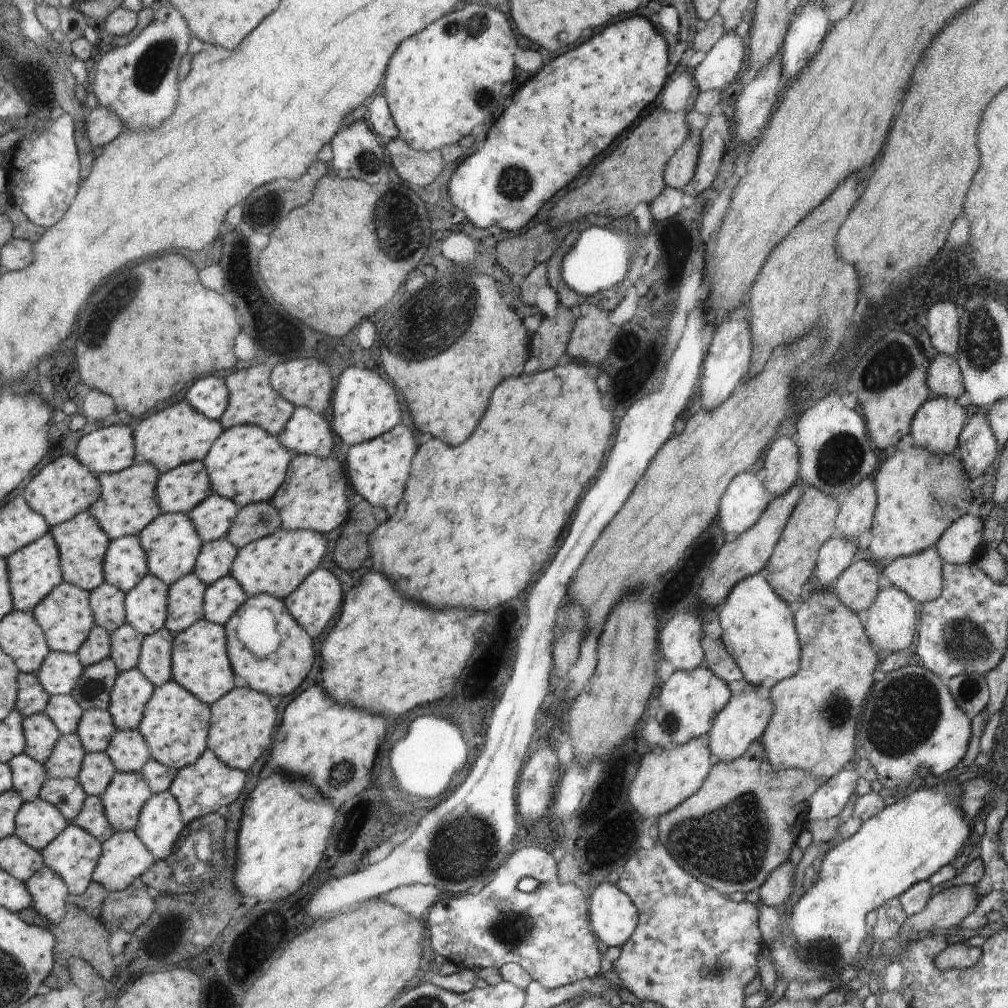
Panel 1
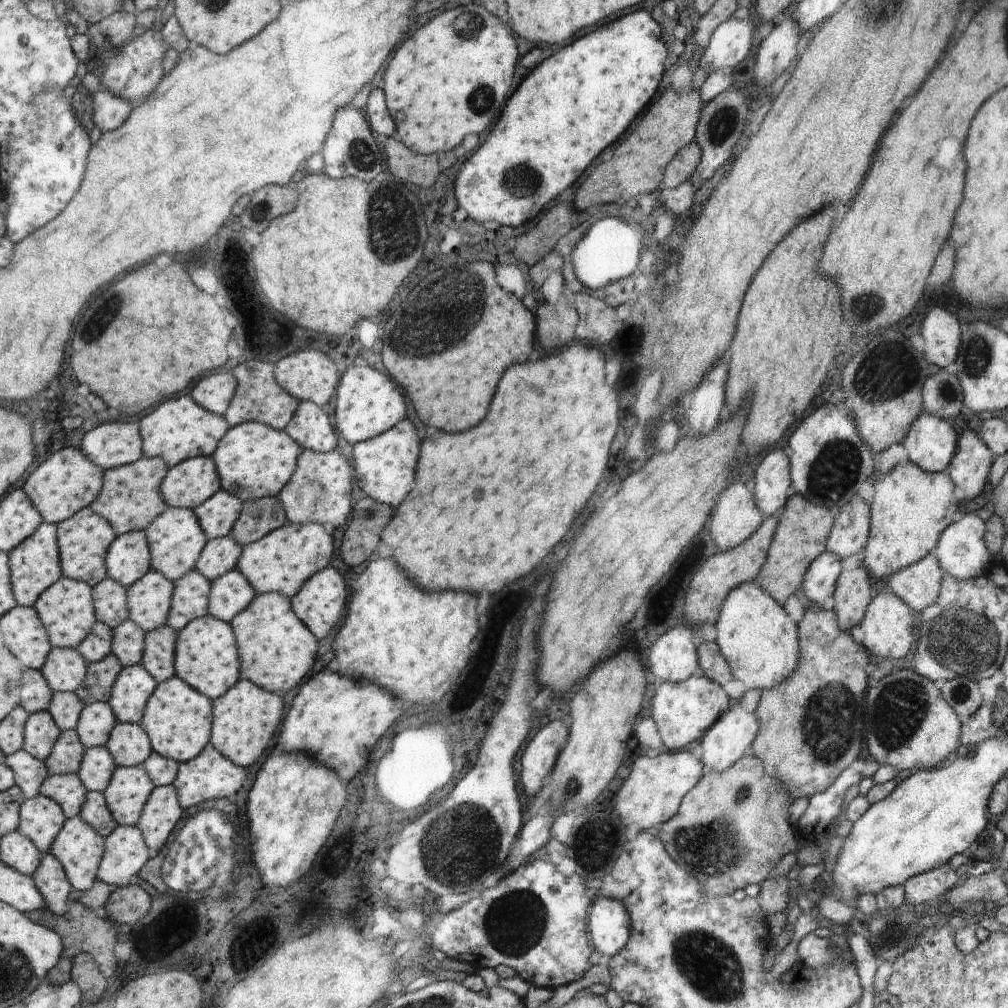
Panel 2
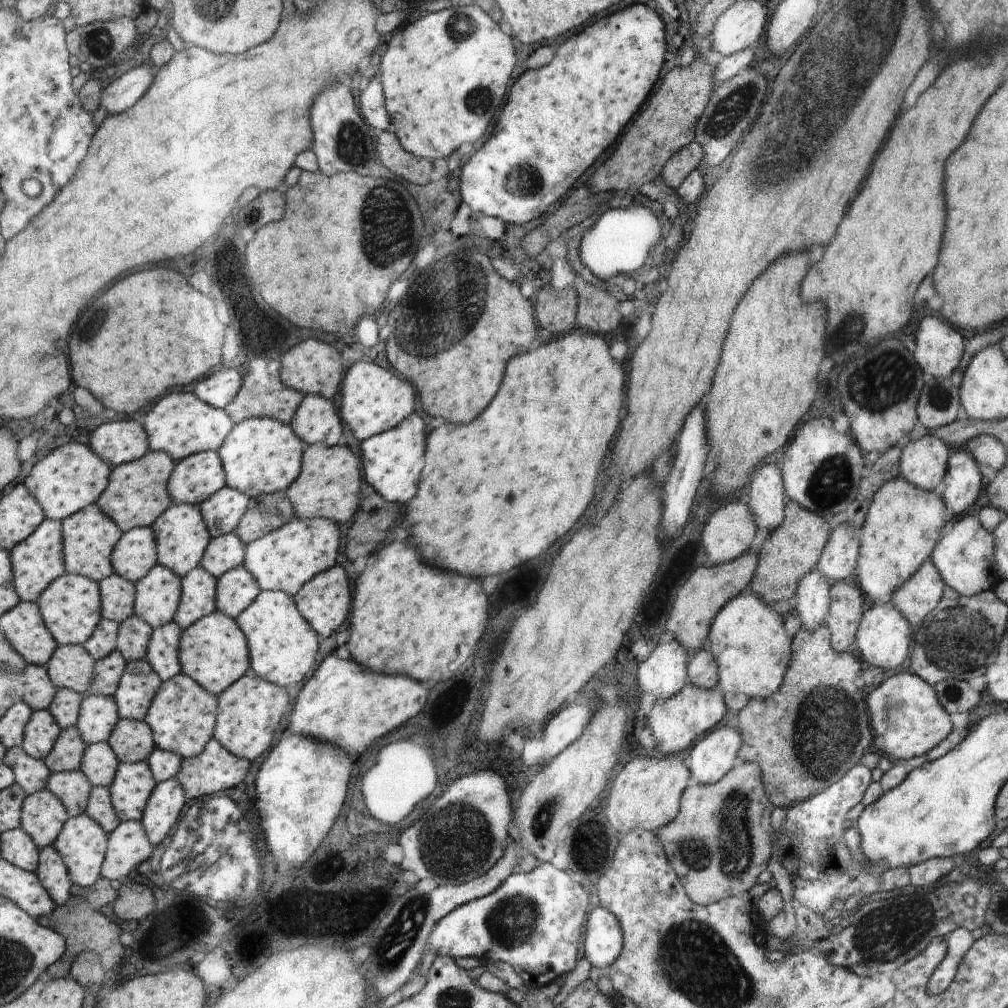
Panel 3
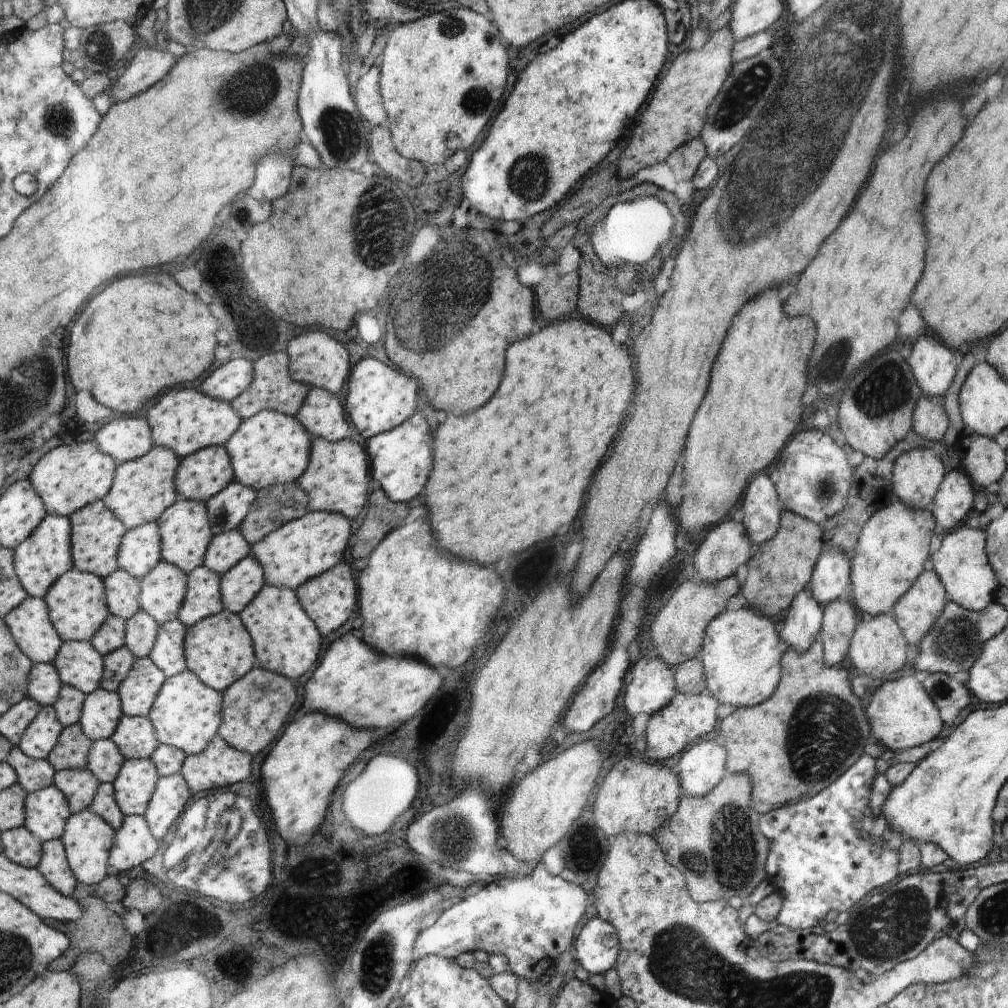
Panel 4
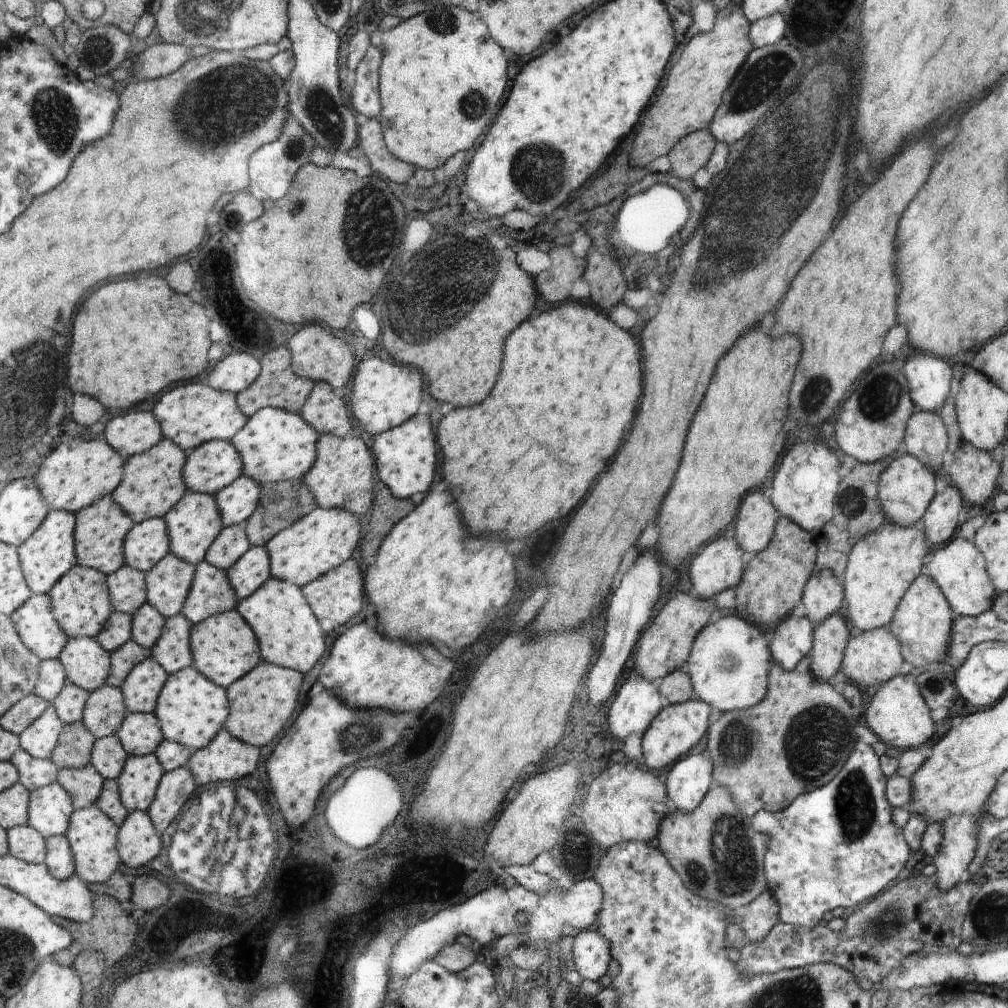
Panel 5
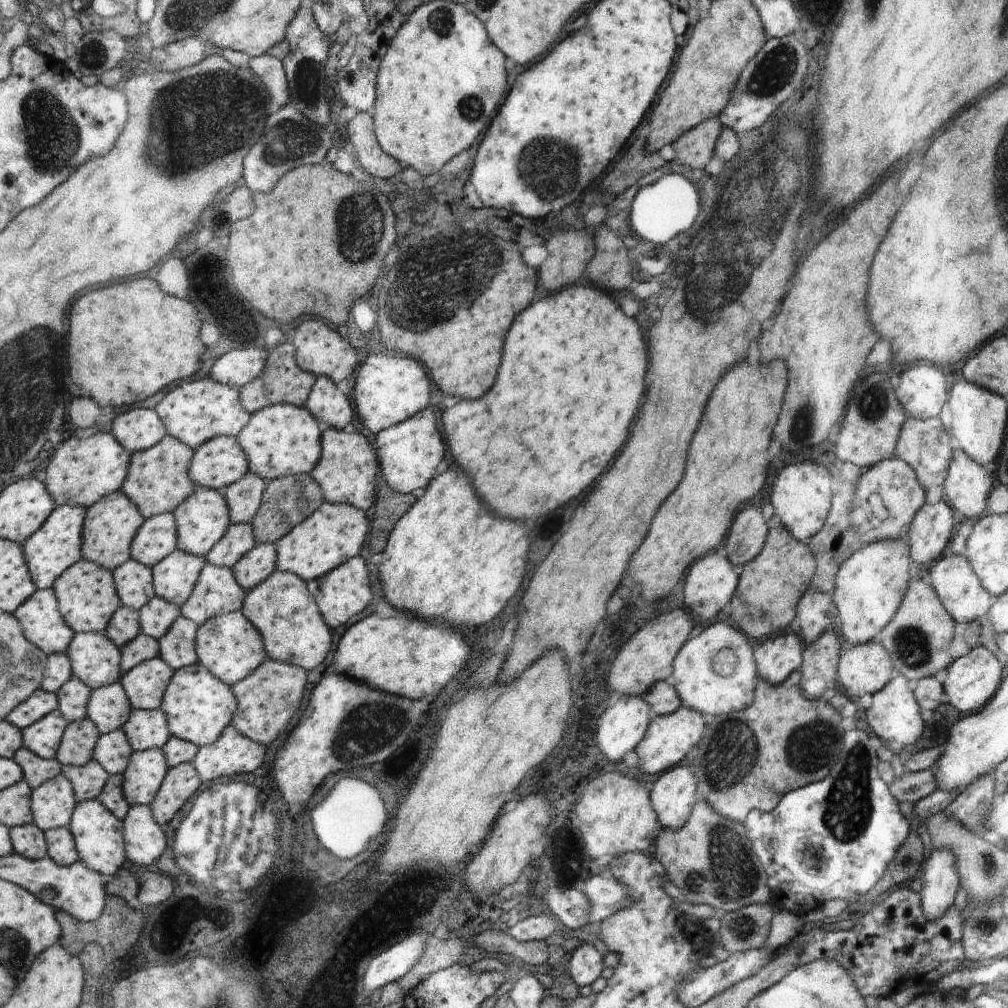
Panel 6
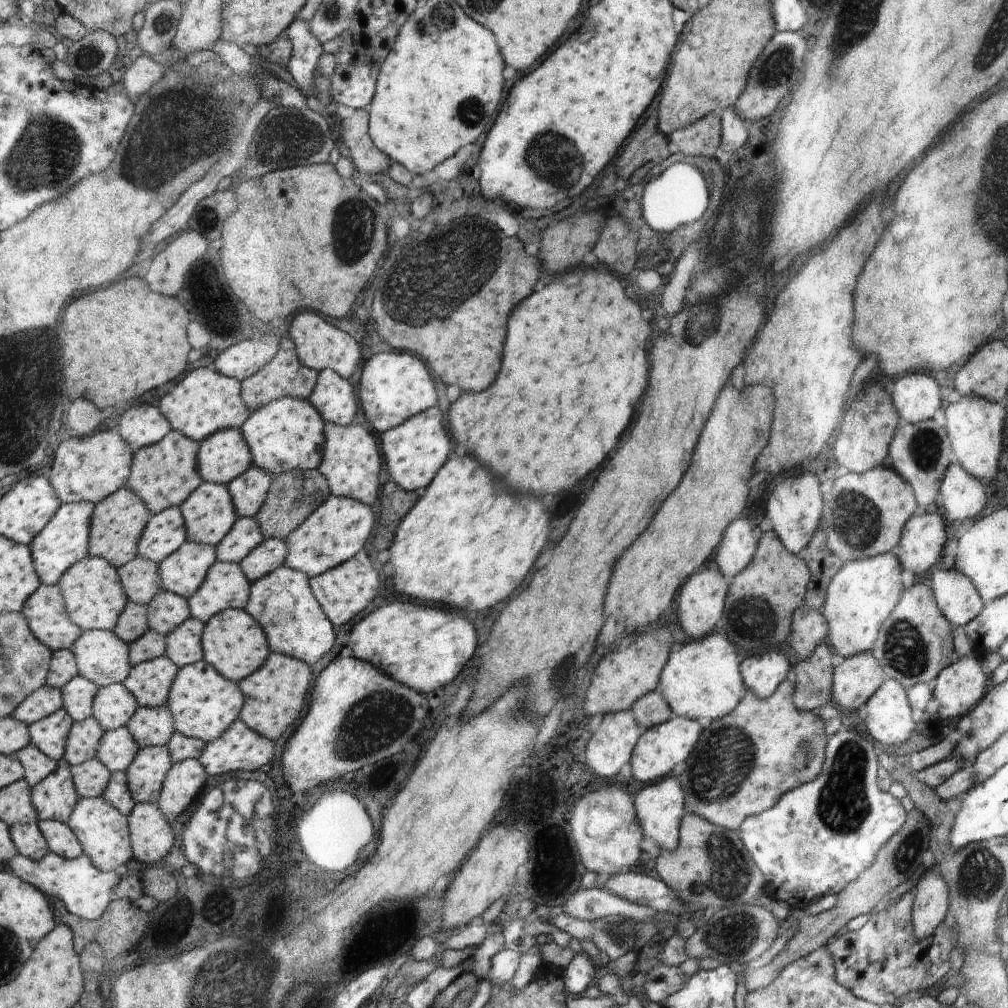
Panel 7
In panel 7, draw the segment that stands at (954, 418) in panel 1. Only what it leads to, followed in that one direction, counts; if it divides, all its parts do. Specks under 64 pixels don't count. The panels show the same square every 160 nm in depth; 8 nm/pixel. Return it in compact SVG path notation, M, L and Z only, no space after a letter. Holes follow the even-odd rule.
M886 464L870 470L870 474L850 474L834 482L832 490L826 494L826 512L823 510L822 528L827 538L827 549L837 556L842 564L853 560L862 560L882 553L896 550L900 542L904 524L916 512L916 497L909 482L906 482L894 469Z

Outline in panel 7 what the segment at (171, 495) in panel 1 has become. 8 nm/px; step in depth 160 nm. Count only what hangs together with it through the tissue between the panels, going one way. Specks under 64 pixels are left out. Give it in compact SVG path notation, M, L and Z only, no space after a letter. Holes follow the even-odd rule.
M241 429L218 430L200 444L197 468L205 482L228 485L253 465L253 452Z

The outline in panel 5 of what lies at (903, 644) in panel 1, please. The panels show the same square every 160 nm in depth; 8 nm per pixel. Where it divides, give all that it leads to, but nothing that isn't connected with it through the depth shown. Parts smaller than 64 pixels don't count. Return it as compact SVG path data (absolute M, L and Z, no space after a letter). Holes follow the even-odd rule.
M889 626L857 632L850 639L846 649L842 672L860 688L889 681L892 676L896 677L896 674L900 672L900 666L904 664L903 654L900 654L900 645L899 638L890 630Z

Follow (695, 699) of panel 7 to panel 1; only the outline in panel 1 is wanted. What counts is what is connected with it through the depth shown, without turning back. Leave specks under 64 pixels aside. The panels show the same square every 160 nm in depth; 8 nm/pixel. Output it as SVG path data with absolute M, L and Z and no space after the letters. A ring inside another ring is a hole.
M760 574L746 577L724 599L721 607L719 623L723 633L720 639L725 643L730 654L733 655L748 684L757 687L766 678L772 678L772 680L778 682L782 679L790 678L792 674L798 672L801 647L801 644L798 644L799 636L796 636L798 622L794 622L792 612L790 612L786 600L774 590L774 586L766 578Z

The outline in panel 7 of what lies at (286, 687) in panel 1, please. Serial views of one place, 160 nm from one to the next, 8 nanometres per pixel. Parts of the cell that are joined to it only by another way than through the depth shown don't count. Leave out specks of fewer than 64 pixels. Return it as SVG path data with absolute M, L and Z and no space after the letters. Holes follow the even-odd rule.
M280 566L271 574L266 574L252 584L246 613L261 624L269 640L271 652L288 654L313 666L334 646L332 624L312 595L310 576L305 571L292 570L290 566Z

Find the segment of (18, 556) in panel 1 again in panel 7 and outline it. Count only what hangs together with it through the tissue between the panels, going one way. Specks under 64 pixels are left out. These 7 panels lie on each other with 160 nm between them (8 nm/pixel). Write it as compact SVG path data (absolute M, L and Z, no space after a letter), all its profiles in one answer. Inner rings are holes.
M94 502L64 503L53 522L32 542L31 550L36 560L38 573L43 584L60 585L78 562L91 555L92 526L96 504Z

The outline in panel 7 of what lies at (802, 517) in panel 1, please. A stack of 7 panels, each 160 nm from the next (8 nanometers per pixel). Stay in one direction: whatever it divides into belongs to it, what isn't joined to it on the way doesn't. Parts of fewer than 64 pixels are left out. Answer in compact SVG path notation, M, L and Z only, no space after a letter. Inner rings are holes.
M770 530L762 546L758 546L758 558L753 558L748 570L734 578L734 590L730 590L730 602L726 602L726 618L720 632L734 638L734 646L756 655L780 648L790 632L792 612L805 605L810 580L807 562L790 553L778 534Z

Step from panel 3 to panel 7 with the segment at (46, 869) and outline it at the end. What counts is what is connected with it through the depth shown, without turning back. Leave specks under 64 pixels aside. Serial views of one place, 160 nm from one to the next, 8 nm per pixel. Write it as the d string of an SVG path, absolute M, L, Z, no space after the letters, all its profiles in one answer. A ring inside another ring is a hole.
M43 820L39 821L38 825L45 837L49 839L52 852L67 859L80 858L86 852L81 839L69 823Z

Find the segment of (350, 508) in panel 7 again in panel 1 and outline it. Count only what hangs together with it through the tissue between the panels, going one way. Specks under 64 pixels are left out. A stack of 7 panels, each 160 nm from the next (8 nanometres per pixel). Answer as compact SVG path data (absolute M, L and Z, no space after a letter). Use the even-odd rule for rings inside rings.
M278 528L276 533L237 549L237 558L233 562L230 576L241 583L245 593L250 597L258 593L266 593L285 599L320 564L324 550L326 544L320 533L316 531L308 529L289 531Z

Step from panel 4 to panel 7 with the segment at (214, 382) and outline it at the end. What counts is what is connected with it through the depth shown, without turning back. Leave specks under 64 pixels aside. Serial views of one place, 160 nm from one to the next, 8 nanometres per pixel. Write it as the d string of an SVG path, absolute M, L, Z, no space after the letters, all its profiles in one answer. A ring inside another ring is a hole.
M263 332L248 340L240 340L236 346L226 348L216 358L214 370L242 383L246 378L251 378L264 369L274 358L279 339L280 336L276 332Z

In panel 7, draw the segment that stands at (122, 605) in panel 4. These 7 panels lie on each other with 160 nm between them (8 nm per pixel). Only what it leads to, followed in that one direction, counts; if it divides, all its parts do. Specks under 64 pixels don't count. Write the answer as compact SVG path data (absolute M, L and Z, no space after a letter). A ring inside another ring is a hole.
M139 555L121 569L121 578L131 601L150 605L162 590L161 564Z

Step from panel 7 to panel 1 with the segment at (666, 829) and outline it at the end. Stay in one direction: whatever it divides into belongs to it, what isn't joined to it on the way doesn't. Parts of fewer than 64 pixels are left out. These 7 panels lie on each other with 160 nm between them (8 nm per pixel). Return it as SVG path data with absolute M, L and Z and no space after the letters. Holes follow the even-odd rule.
M746 685L724 709L716 716L713 729L708 736L709 747L714 754L715 761L728 762L741 757L748 752L754 741L760 740L769 726L774 713L774 706L770 700L758 696L754 685Z

